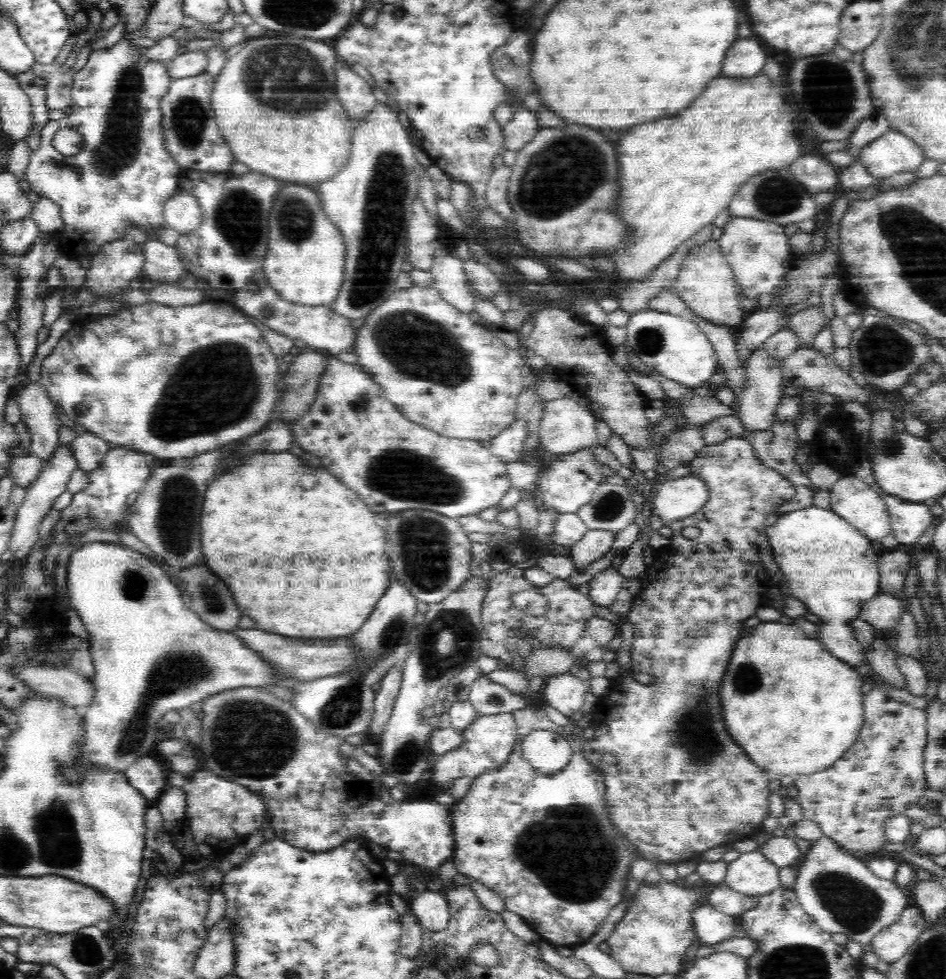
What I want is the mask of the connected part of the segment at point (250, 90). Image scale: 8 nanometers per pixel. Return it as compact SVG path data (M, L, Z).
M284 33L277 37L264 38L260 36L248 38L246 41L240 43L236 49L230 51L224 68L215 77L216 82L213 86L211 101L219 133L224 137L226 143L230 145L235 160L246 164L252 172L262 172L266 176L274 176L274 178L296 182L296 184L318 185L322 180L332 178L346 164L346 160L350 157L353 132L356 126L348 119L348 115L344 107L342 107L340 99L335 96L334 88L332 88L334 82L336 82L336 78L334 78L334 72L336 72L334 66L340 63L339 60L336 62L334 48L330 44L326 44L324 40L311 40L311 38L302 38Z

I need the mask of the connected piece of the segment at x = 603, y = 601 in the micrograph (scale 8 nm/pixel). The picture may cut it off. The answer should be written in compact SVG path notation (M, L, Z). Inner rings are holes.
M616 565L597 573L589 582L588 598L598 607L611 608L616 602L622 578Z

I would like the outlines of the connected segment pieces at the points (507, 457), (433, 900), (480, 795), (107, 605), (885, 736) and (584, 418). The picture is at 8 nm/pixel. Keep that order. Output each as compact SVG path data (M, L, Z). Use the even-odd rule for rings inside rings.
M516 419L508 428L501 430L488 442L490 451L505 463L518 462L528 436L526 419Z
M427 889L413 897L410 907L425 931L442 930L450 922L449 902L443 891Z
M526 706L522 710L514 711L513 715L517 724L520 740L514 744L508 760L499 769L490 769L485 773L479 774L472 781L470 790L466 793L466 796L463 796L449 808L455 838L454 854L452 858L458 873L462 873L470 877L470 879L482 881L484 885L494 890L494 892L504 900L505 910L510 910L524 918L530 928L532 928L540 938L546 942L550 942L551 945L567 947L568 949L574 950L576 947L589 942L589 939L593 937L598 928L600 928L602 920L608 916L608 912L624 898L624 894L627 890L626 882L628 882L628 872L631 871L631 862L634 859L634 855L630 853L628 848L618 839L615 827L612 826L612 822L610 822L605 806L605 776L600 770L586 760L582 750L582 742L579 739L568 739L567 742L570 744L570 749L572 749L573 758L562 772L556 771L548 774L540 773L530 764L530 761L524 757L521 739L528 736L533 730L560 732L563 727L556 725L556 723L548 717L547 713L533 706Z
M88 542L82 544L78 549L72 552L67 567L67 588L68 588L68 606L60 606L57 612L64 613L66 608L74 608L80 618L84 620L84 626L88 631L88 647L92 663L94 666L94 675L90 680L94 683L94 700L90 704L86 704L81 709L83 733L82 744L79 747L79 762L87 764L87 766L95 766L98 769L117 770L124 773L124 770L134 764L138 758L146 757L146 752L150 752L152 748L156 748L158 744L158 729L160 727L160 718L169 711L188 708L195 702L200 702L206 697L215 695L216 693L240 687L261 687L268 684L283 684L292 686L298 680L282 680L282 675L278 673L278 669L274 669L274 665L270 665L260 653L246 647L246 643L240 637L234 634L234 631L224 631L212 628L210 624L204 622L195 612L189 610L182 600L182 593L178 586L172 582L166 572L156 566L156 564L148 564L152 562L146 555L138 551L126 548L126 545L104 542Z
M882 687L864 690L864 722L858 740L828 768L812 774L794 777L798 789L796 800L802 807L803 818L819 824L824 835L832 838L847 852L858 858L874 856L888 843L884 833L884 822L893 816L902 815L908 804L924 797L927 782L924 772L924 748L928 746L927 714L925 709L890 699Z
M568 397L544 402L544 414L542 414L539 426L539 448L541 450L558 456L560 453L584 450L594 444L597 444L596 419L584 405Z

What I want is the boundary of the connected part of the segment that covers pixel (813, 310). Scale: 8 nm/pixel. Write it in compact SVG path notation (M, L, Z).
M808 304L807 309L796 311L788 320L790 329L798 335L798 348L812 347L816 334L826 325L826 317L822 313L822 309Z

